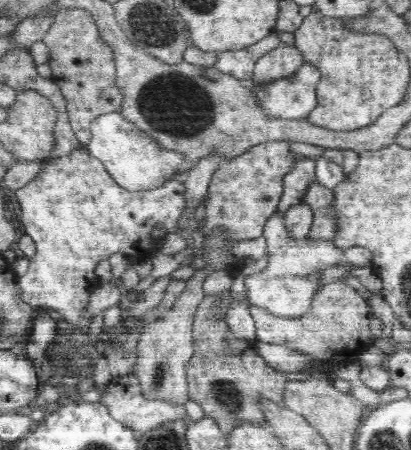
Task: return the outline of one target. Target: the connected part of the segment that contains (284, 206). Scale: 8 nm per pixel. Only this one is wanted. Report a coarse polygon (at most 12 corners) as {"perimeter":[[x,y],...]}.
{"perimeter":[[296,159],[277,205],[284,217],[304,202],[316,180],[316,159]]}

